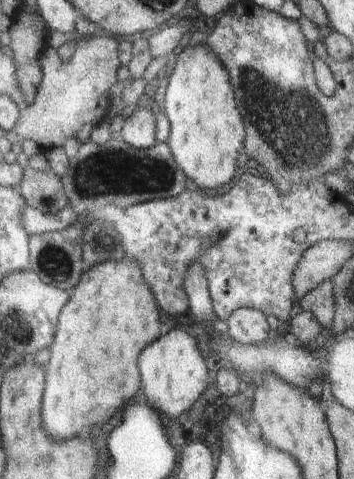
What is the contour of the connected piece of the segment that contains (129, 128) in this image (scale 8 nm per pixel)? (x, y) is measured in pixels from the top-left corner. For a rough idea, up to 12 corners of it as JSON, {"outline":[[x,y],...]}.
{"outline":[[138,106],[119,137],[146,150],[157,143],[151,106]]}

